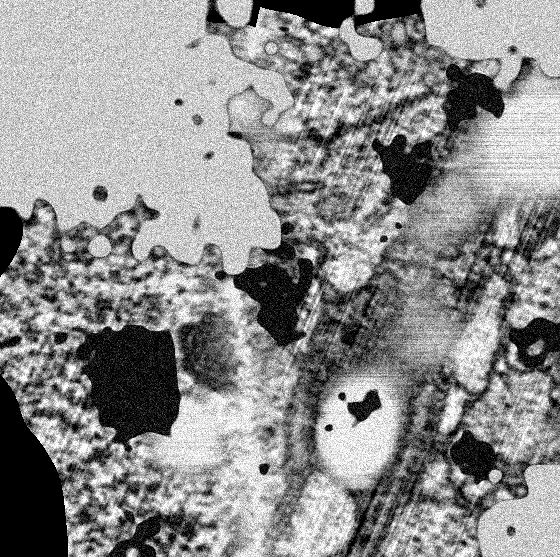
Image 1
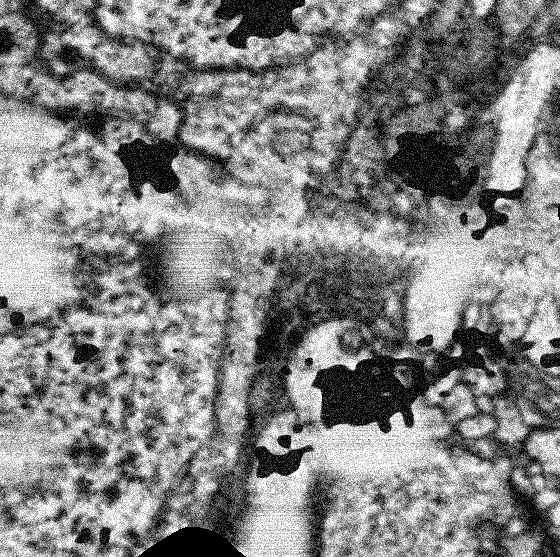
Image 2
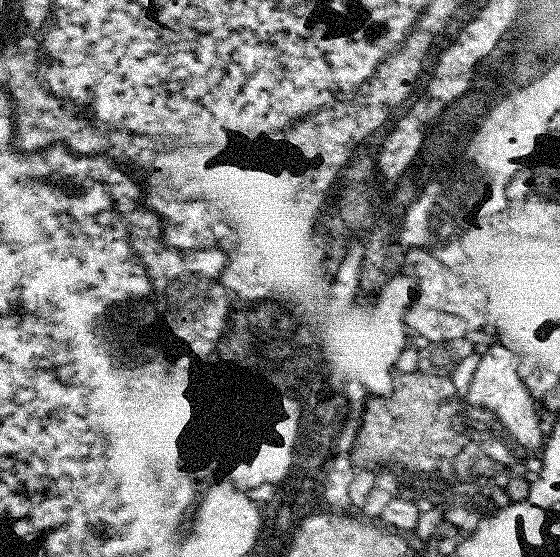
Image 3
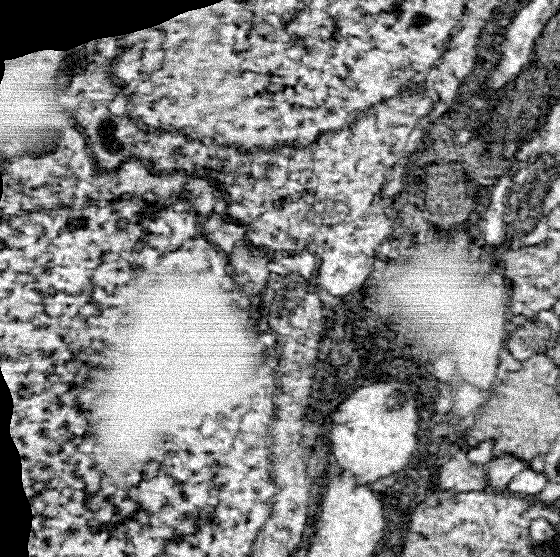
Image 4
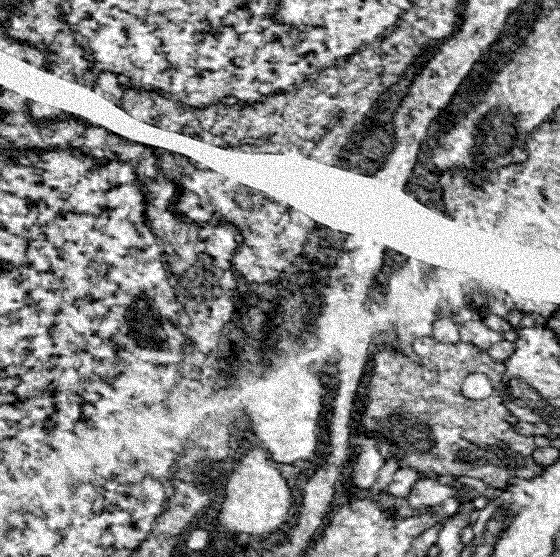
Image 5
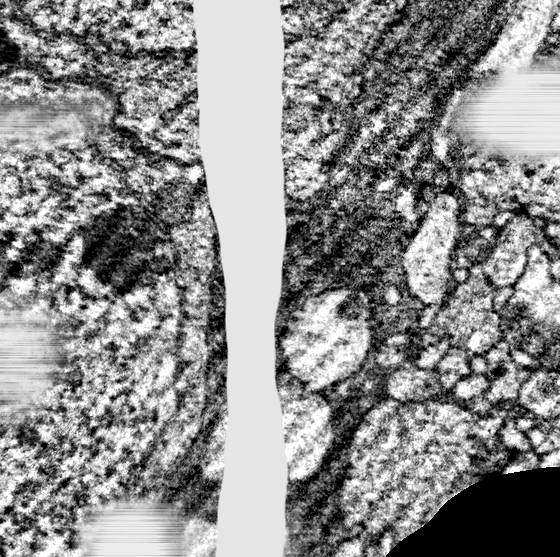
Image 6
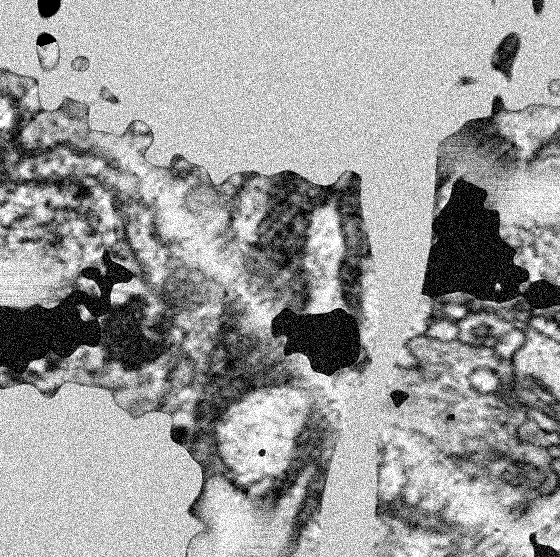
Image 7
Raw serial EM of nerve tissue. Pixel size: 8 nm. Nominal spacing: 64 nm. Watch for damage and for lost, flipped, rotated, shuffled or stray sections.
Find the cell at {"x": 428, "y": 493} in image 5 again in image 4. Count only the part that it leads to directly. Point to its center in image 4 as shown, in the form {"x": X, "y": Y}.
{"x": 528, "y": 483}

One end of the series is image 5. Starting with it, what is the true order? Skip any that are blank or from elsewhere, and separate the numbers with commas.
5, 7, 3, 1, 4, 6, 2

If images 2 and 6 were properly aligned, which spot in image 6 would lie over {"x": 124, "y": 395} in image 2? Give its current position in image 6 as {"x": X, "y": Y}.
{"x": 96, "y": 382}

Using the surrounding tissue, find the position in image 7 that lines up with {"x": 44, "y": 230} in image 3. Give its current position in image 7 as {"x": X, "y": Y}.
{"x": 58, "y": 230}

